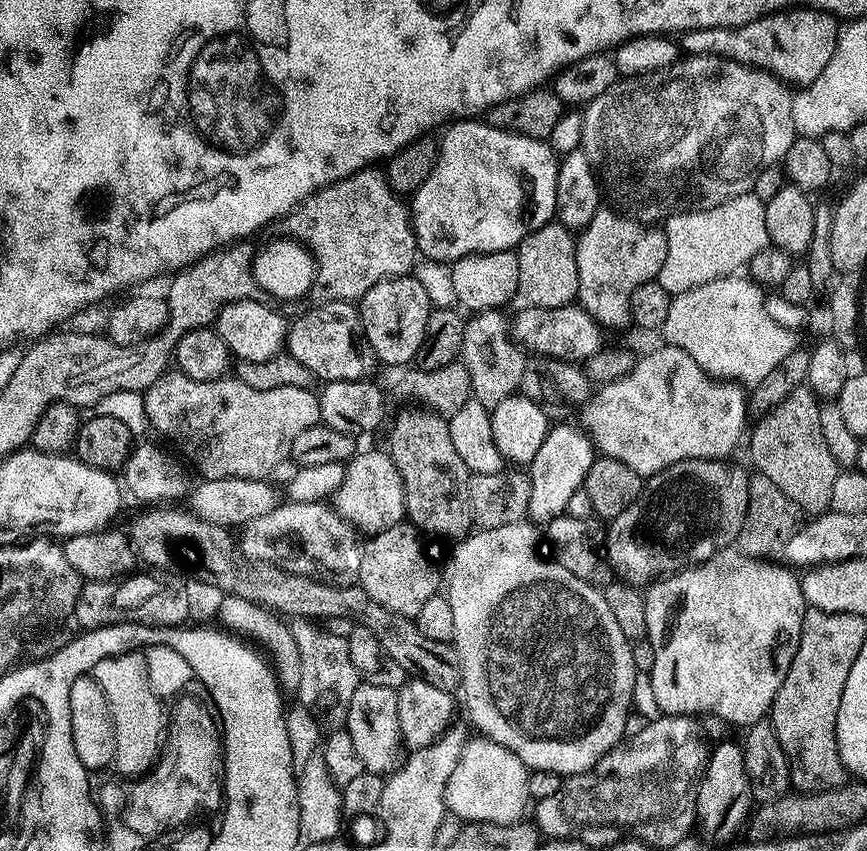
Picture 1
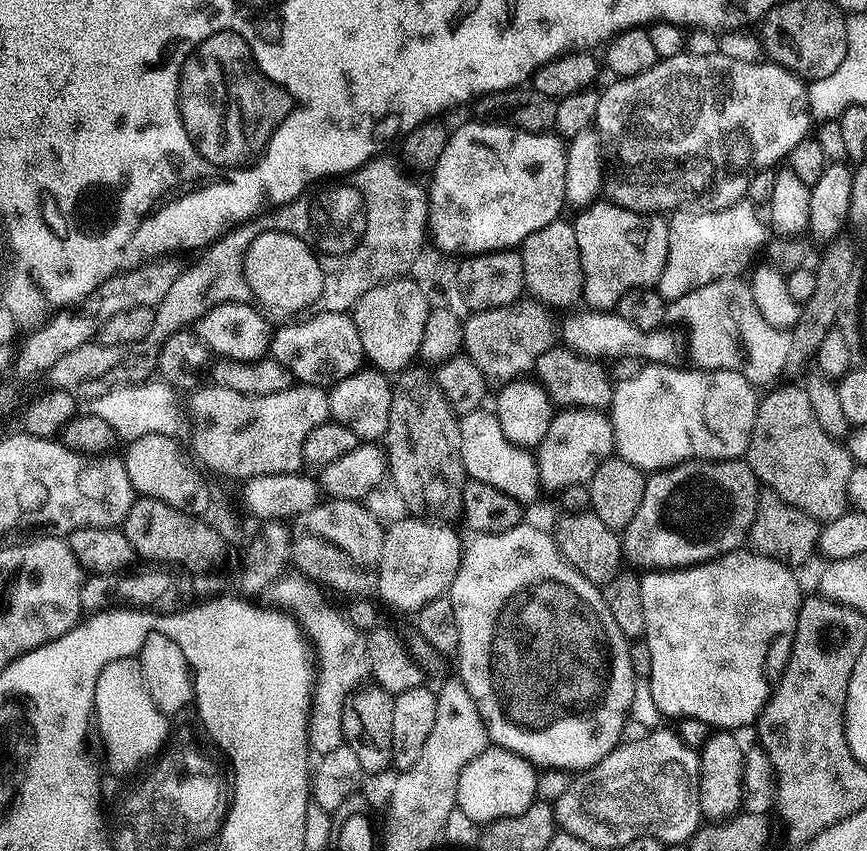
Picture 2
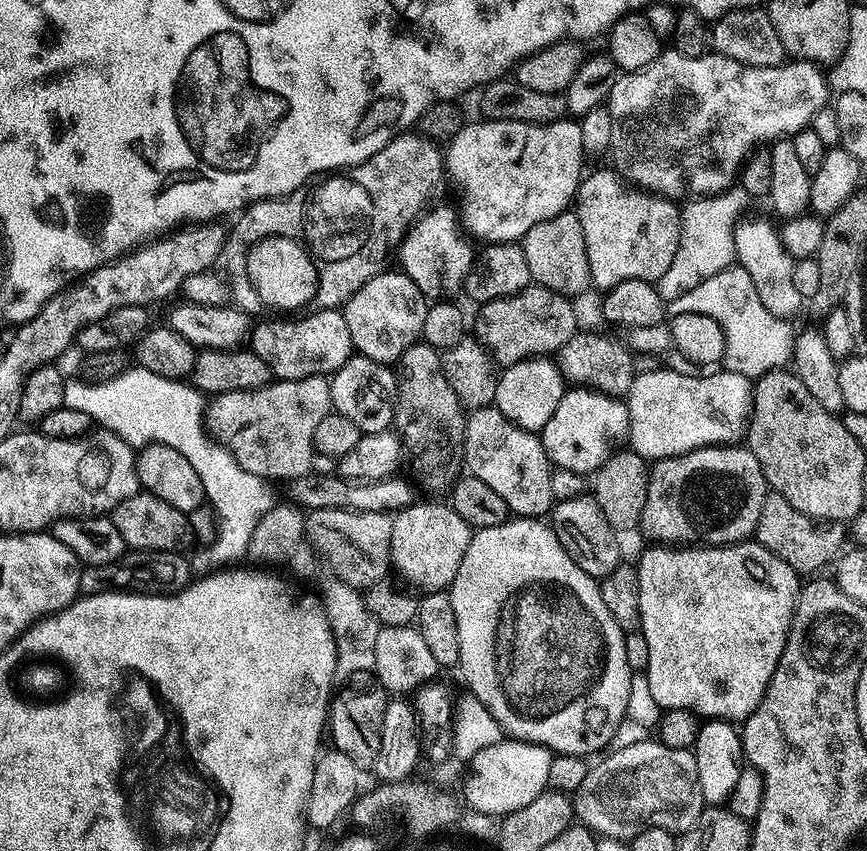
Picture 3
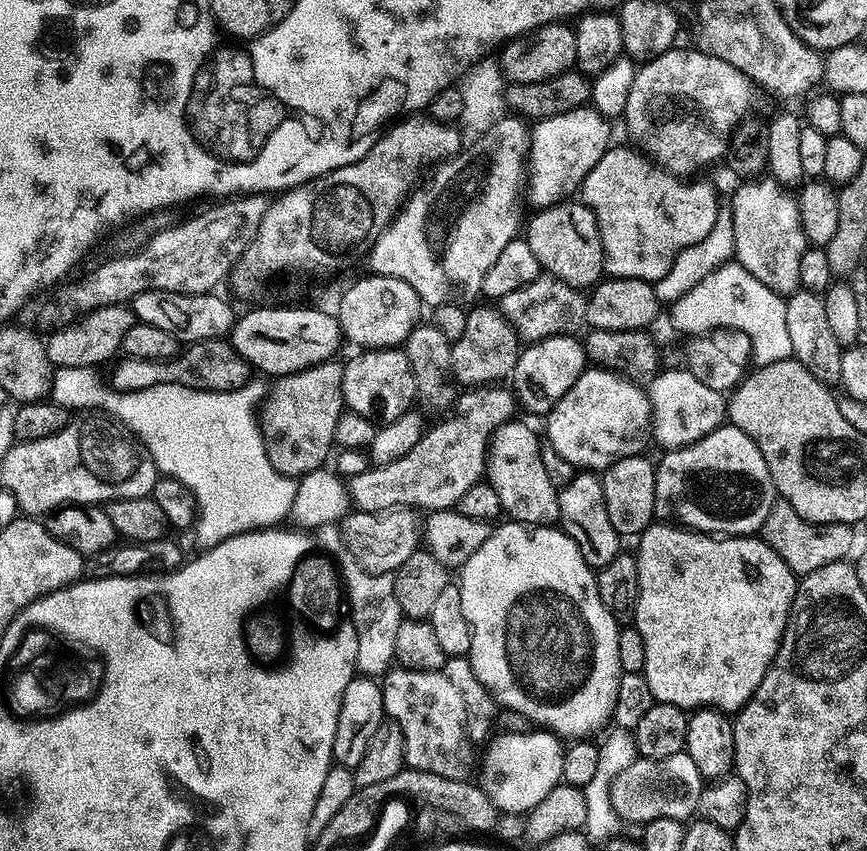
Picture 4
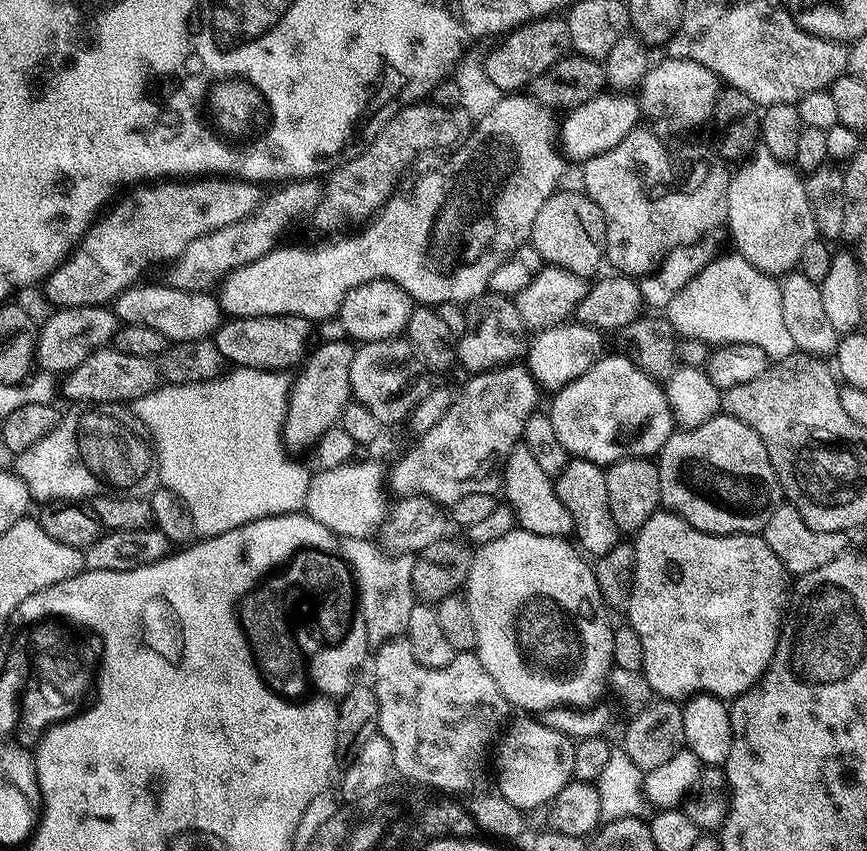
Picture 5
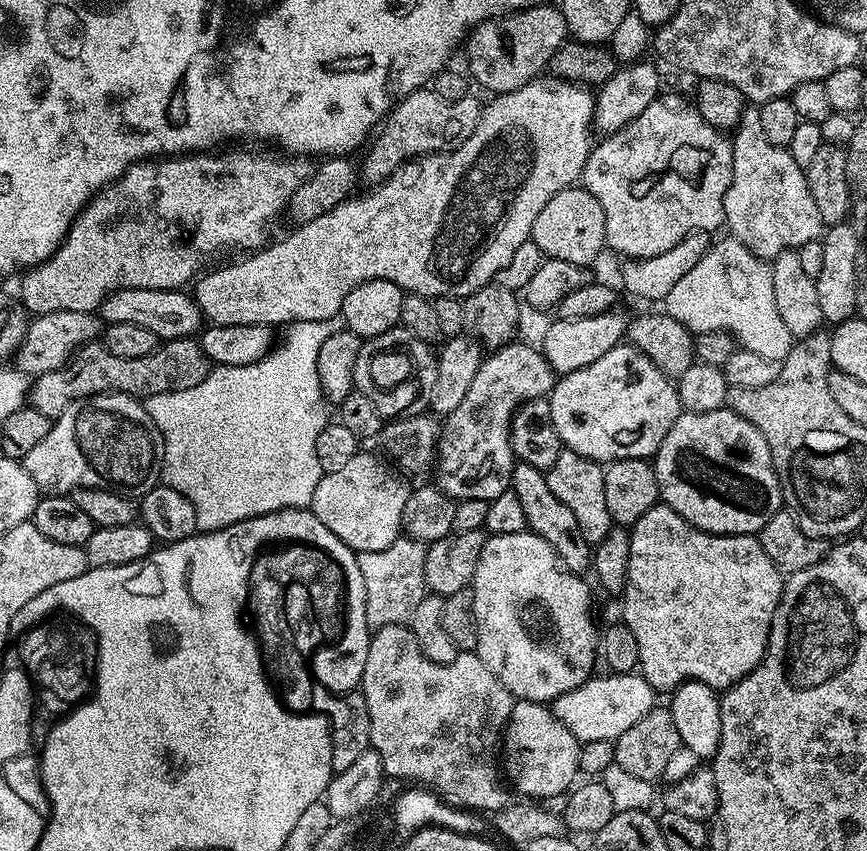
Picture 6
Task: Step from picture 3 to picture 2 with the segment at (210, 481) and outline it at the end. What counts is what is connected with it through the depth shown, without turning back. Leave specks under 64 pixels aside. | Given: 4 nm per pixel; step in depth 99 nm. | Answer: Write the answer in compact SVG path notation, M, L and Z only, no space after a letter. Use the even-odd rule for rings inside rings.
M152 378L143 384L126 384L122 388L112 388L106 394L96 396L90 401L91 415L102 418L102 422L106 422L106 426L110 426L116 432L117 437L121 441L129 442L142 437L146 434L168 435L175 437L177 435L180 424L182 428L182 408L176 405L177 393L173 391L169 385L161 382L159 379Z

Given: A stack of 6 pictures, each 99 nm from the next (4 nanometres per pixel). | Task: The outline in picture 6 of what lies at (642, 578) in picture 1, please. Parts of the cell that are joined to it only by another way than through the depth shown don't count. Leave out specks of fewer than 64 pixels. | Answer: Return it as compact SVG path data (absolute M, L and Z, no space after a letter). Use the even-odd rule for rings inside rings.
M726 406L709 412L681 411L674 426L670 426L670 434L662 438L662 446L654 457L654 467L660 500L703 532L715 532L717 536L758 534L774 514L782 511L780 480L772 465L766 438L762 438L760 431L750 426L746 418Z

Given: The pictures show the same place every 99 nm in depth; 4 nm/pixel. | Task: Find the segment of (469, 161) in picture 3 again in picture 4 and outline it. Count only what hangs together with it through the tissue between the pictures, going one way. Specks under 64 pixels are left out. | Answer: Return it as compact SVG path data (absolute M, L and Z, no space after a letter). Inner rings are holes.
M585 106L575 108L566 114L558 114L554 118L535 121L530 128L530 139L526 144L526 188L528 184L528 200L533 209L539 210L548 208L552 204L559 204L560 201L569 199L584 183L586 174L590 174L592 167L602 158L602 154L608 151L609 121L601 116L595 108Z

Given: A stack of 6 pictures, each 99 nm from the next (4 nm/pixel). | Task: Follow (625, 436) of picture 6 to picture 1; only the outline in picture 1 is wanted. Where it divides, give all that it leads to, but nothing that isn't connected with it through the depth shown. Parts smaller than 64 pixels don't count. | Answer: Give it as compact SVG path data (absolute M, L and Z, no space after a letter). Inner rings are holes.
M553 423L546 434L546 442L534 454L526 475L530 482L530 506L528 516L537 525L547 526L551 520L565 515L566 502L574 494L574 490L584 487L584 479L595 462L598 449L591 435L583 427L575 428L572 424Z

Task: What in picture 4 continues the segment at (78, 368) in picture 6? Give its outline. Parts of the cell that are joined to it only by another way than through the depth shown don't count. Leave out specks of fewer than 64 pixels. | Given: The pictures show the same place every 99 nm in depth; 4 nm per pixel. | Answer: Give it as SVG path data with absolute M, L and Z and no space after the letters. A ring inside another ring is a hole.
M227 339L197 340L189 344L172 360L133 360L124 358L115 365L111 387L121 392L133 392L159 384L181 384L203 392L233 392L250 383L250 366L237 354Z

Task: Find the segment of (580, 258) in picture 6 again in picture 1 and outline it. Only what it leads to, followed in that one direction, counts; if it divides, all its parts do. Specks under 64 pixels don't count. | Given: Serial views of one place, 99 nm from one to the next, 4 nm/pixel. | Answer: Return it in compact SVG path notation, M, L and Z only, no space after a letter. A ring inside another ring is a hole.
M559 222L543 224L515 249L518 258L518 296L534 308L561 308L578 297L578 258L573 229Z

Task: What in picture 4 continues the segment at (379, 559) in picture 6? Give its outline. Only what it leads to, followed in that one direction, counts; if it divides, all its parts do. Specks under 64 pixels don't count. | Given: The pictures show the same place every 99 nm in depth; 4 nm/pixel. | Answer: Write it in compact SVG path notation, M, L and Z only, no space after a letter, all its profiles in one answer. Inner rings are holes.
M335 523L322 525L315 529L314 540L338 565L343 591L346 593L346 608L352 611L350 623L356 633L357 654L354 665L357 673L380 678L393 667L394 637L402 619L398 600L395 597L395 582L391 575L367 572L350 554L350 550L340 537Z

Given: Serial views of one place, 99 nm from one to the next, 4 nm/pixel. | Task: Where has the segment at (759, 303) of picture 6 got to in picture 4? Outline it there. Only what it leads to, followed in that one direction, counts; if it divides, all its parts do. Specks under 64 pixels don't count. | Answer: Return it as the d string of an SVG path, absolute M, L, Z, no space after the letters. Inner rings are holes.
M729 262L706 274L706 278L702 278L694 290L686 290L680 300L672 301L670 311L672 324L680 332L708 334L716 330L712 328L733 328L741 332L752 347L751 363L759 366L787 360L792 356L784 301L785 297L762 286L762 282L758 282L758 278L751 276L743 266Z

